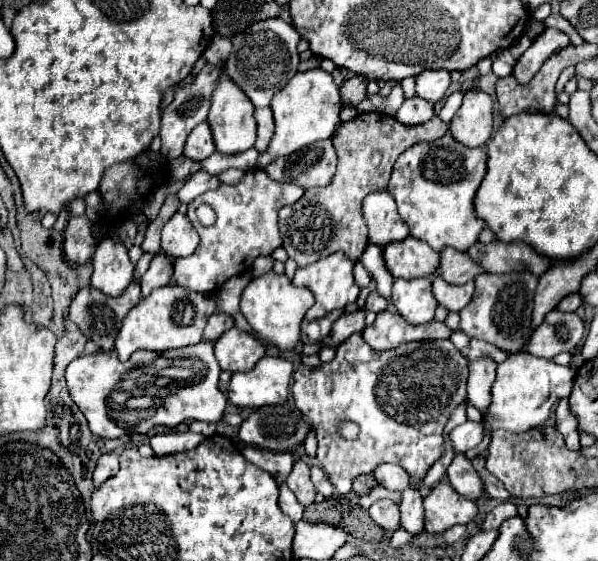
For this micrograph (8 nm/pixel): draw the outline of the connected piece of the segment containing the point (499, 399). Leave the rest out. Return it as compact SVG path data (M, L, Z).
M527 352L521 354L509 354L505 362L497 366L497 378L493 384L493 402L489 408L487 424L491 430L509 430L509 432L525 432L535 426L541 426L553 408L553 404L561 398L567 398L575 372L569 366L555 364L553 360L535 358Z

